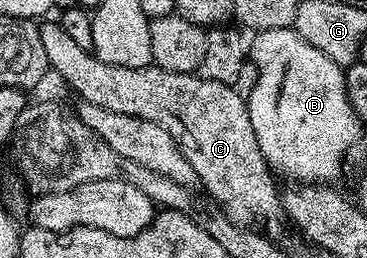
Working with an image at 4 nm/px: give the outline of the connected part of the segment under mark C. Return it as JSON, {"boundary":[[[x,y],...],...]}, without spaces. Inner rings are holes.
{"boundary":[[[58,21],[46,22],[39,26],[39,31],[48,67],[54,73],[56,70],[82,101],[161,124],[173,136],[185,160],[193,164],[202,189],[207,189],[206,193],[238,226],[251,228],[259,224],[255,222],[267,222],[281,214],[280,187],[275,187],[275,176],[257,144],[247,99],[238,94],[235,86],[205,80],[198,73],[169,72],[154,64],[147,68],[105,64],[94,52],[82,50]]]}

